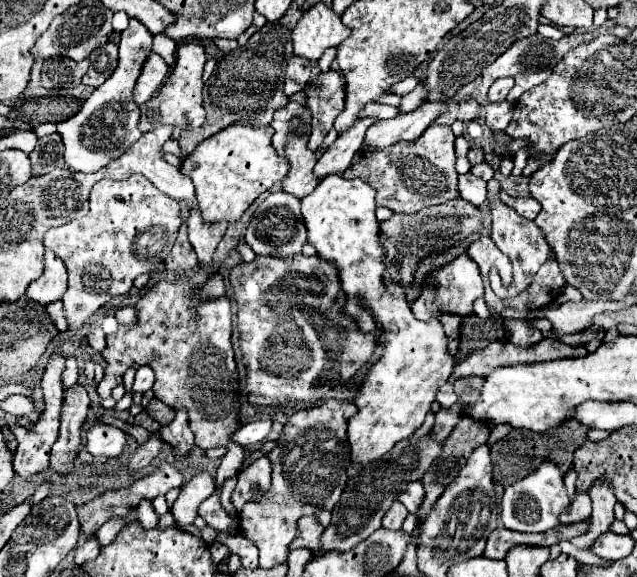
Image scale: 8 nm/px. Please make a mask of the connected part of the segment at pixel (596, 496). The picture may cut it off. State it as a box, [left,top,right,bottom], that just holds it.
[571,483,617,549]

